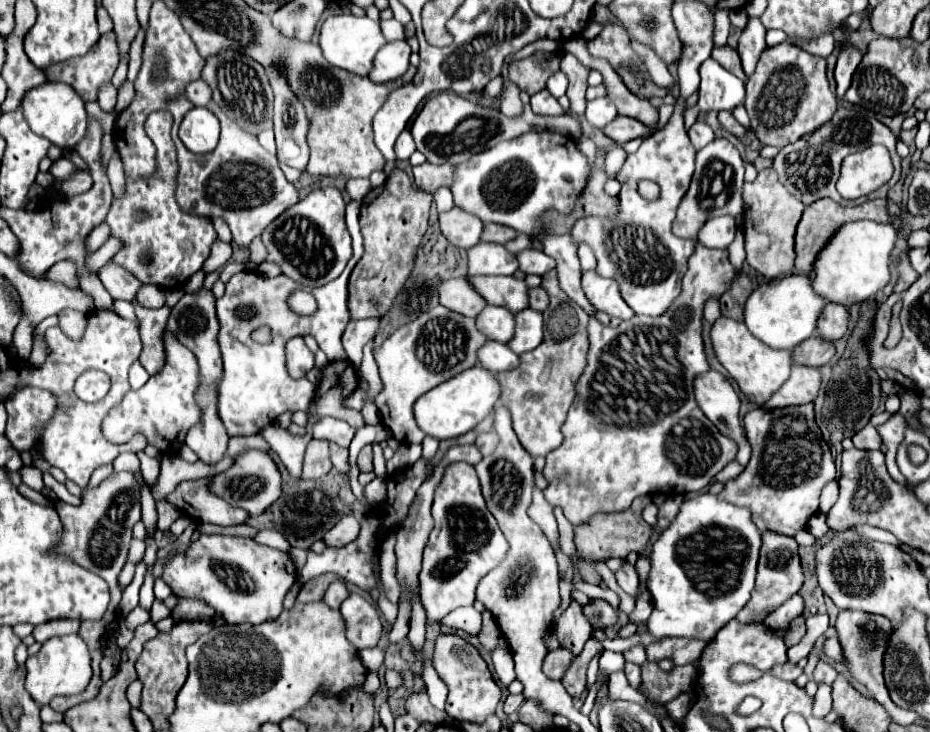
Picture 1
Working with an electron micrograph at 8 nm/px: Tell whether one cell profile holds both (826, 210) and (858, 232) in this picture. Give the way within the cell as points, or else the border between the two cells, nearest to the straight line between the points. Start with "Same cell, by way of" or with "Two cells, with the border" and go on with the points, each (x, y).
Two cells, with the border (814, 268), (814, 262), (818, 258), (819, 251), (826, 247), (835, 231), (843, 223), (859, 222), (860, 220), (871, 220), (877, 223), (889, 222)

